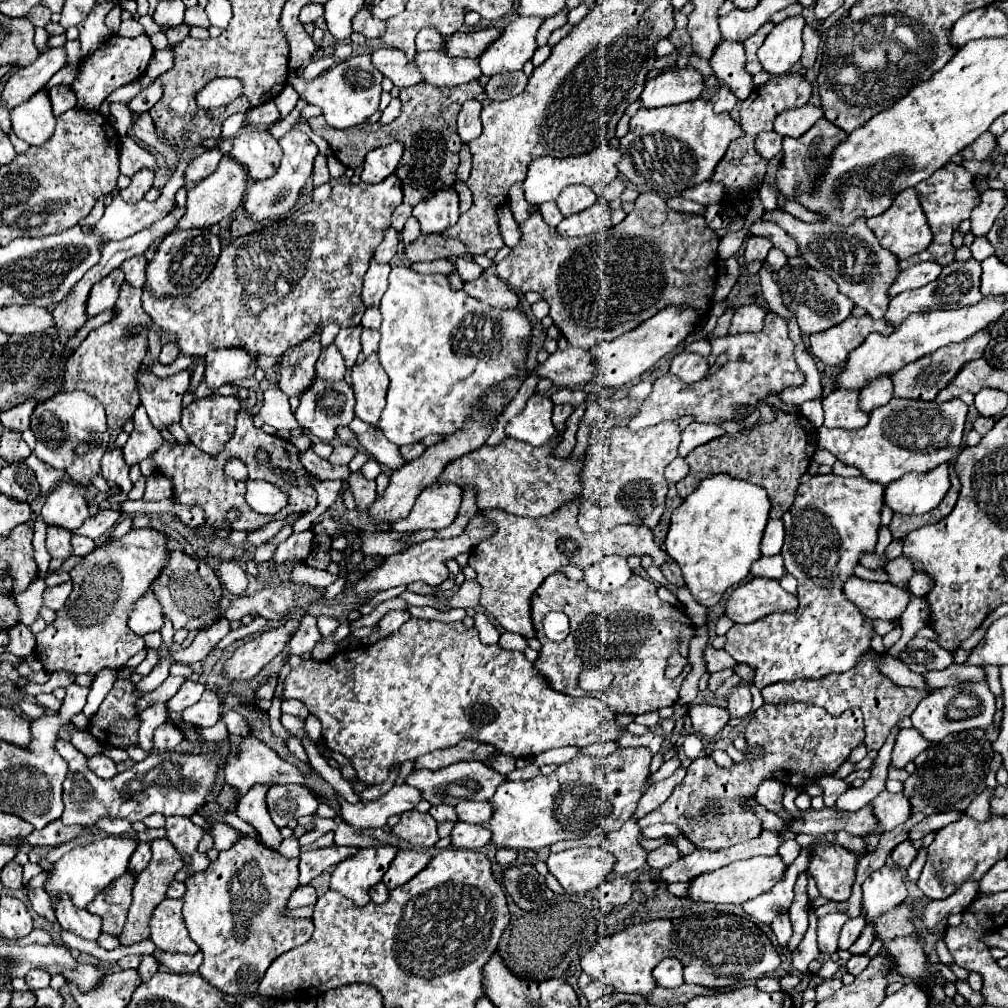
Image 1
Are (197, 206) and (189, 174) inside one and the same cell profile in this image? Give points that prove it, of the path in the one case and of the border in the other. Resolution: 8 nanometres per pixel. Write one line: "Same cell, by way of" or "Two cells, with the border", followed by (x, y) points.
Two cells, with the border (192, 185), (196, 185), (202, 179), (212, 175), (218, 168), (223, 156)

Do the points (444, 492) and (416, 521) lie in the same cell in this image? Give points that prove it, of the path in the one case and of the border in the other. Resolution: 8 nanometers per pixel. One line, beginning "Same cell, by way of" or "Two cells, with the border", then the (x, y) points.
Same cell, by way of (428, 503)

